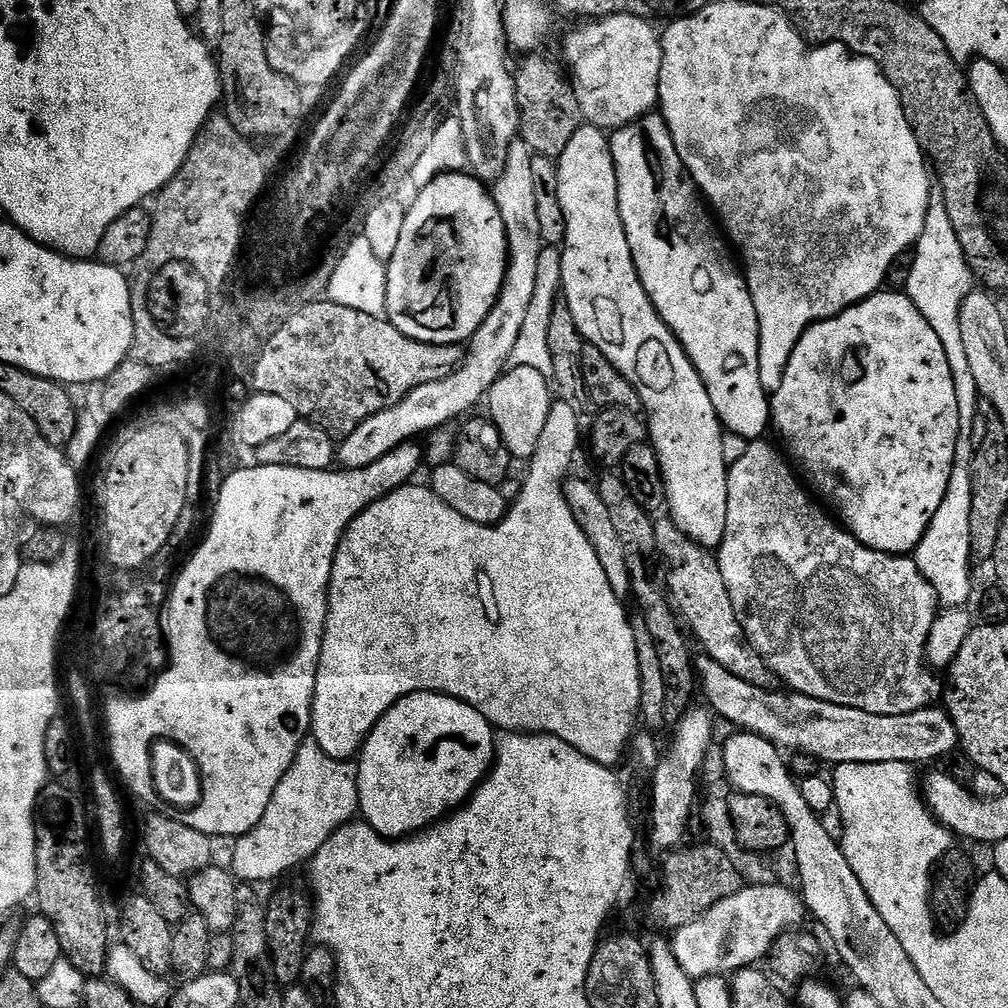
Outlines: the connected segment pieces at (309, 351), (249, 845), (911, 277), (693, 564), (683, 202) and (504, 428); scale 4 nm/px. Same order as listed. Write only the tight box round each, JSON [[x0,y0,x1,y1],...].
[[251,298,465,438],[230,739,360,886],[906,190,982,608],[655,518,772,688],[610,114,770,442],[486,366,554,461]]

